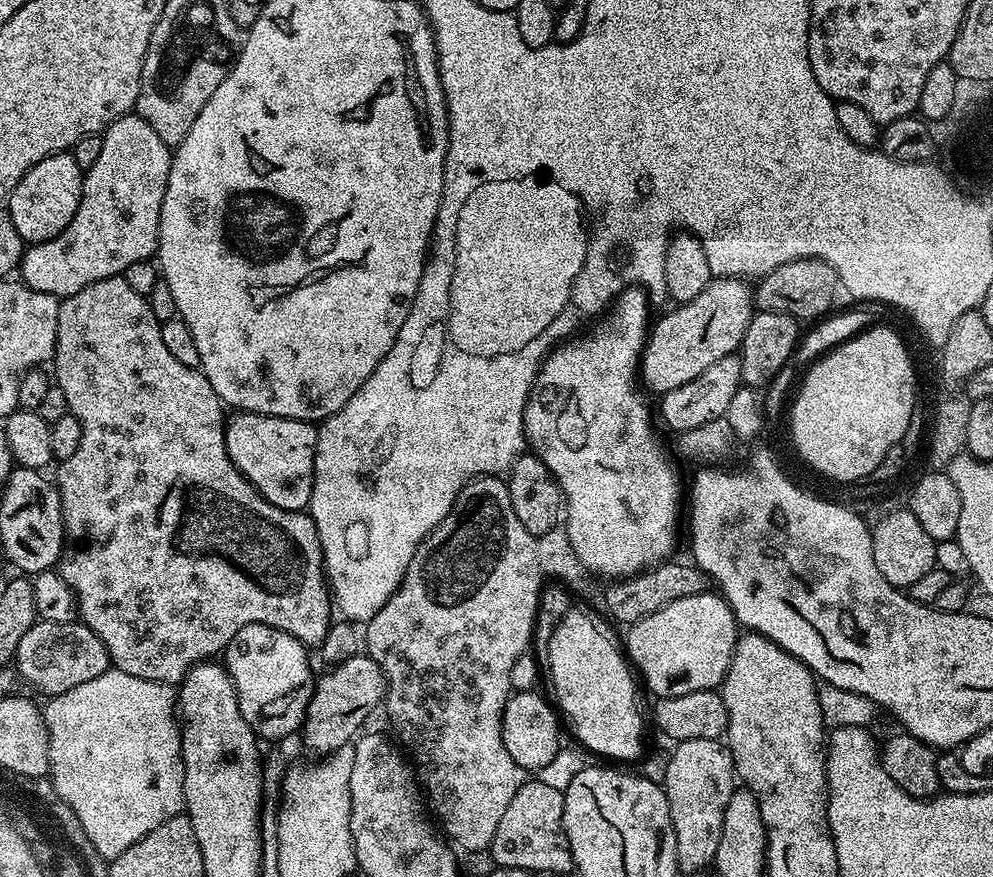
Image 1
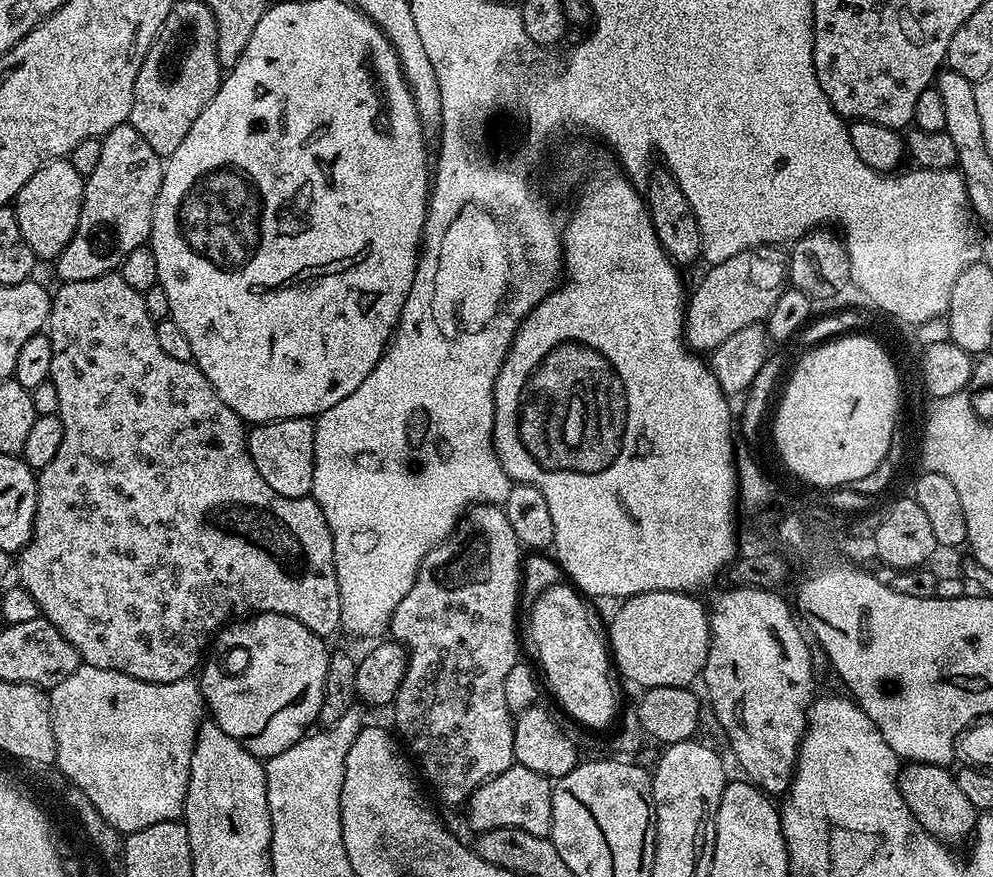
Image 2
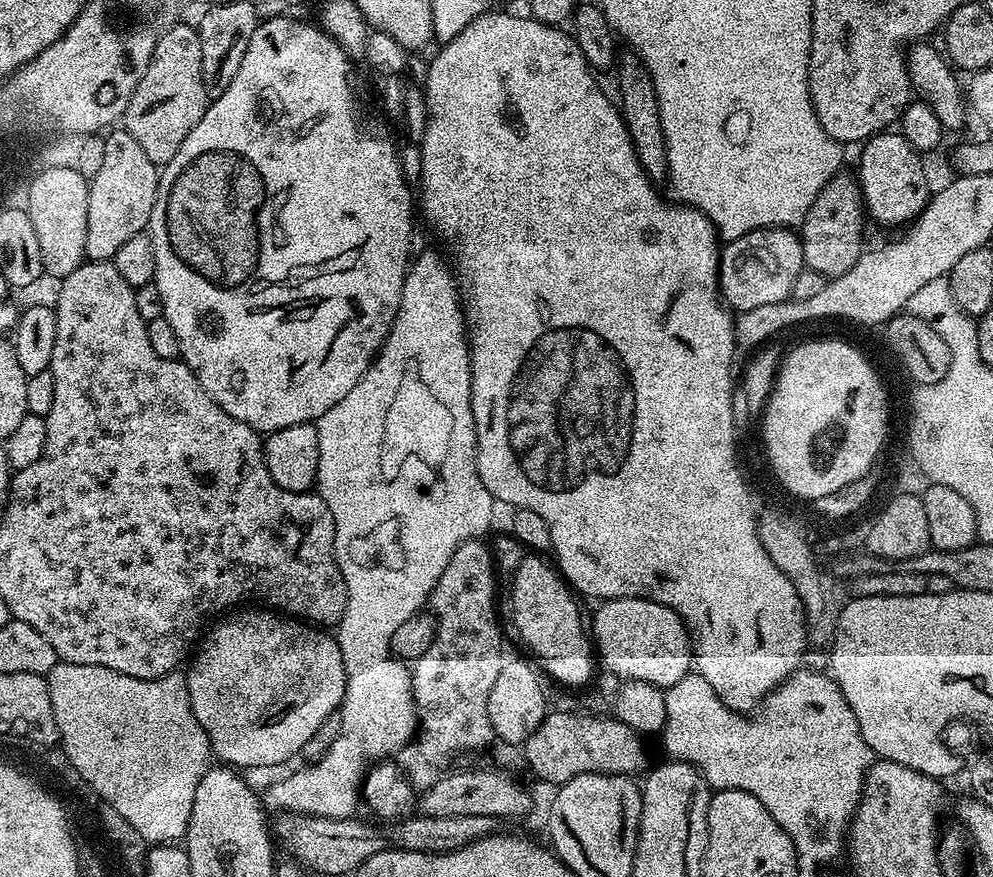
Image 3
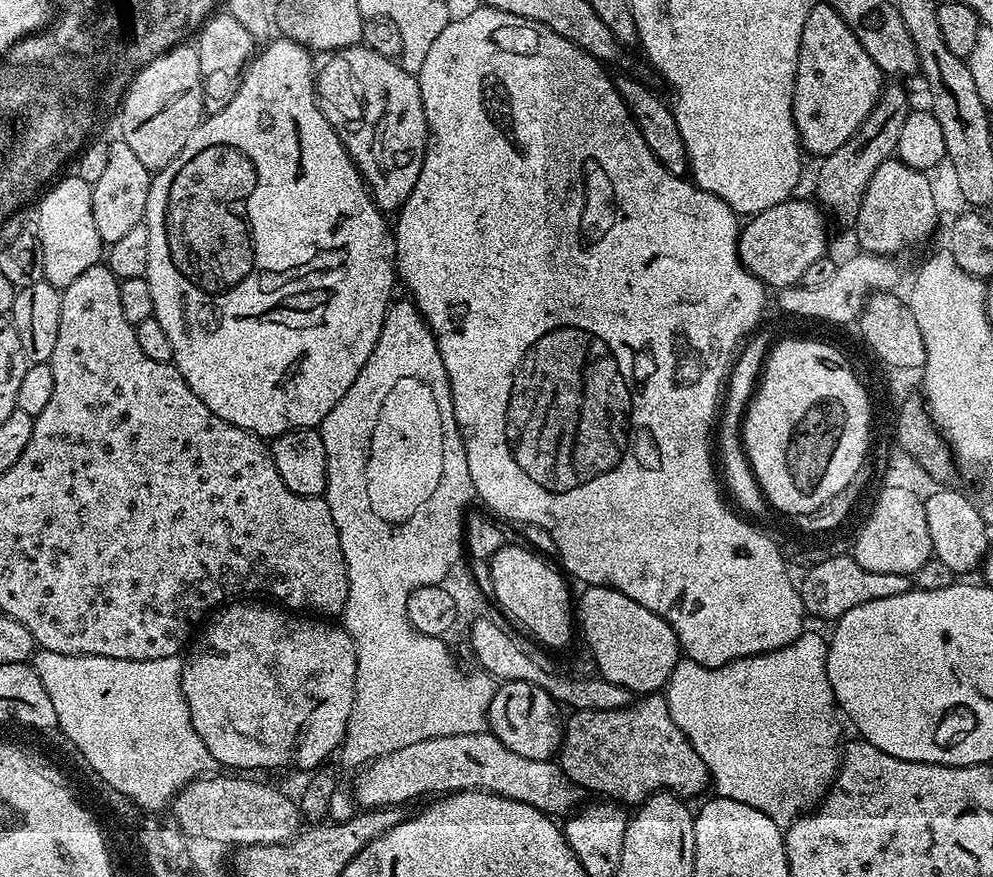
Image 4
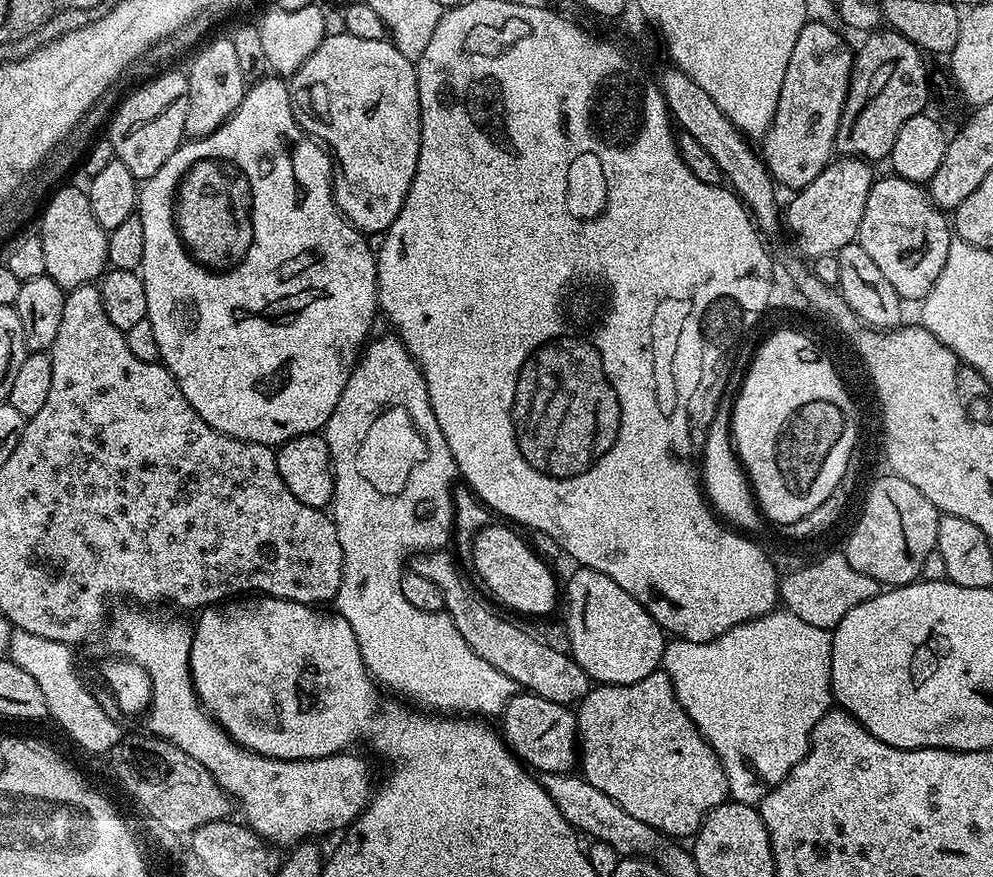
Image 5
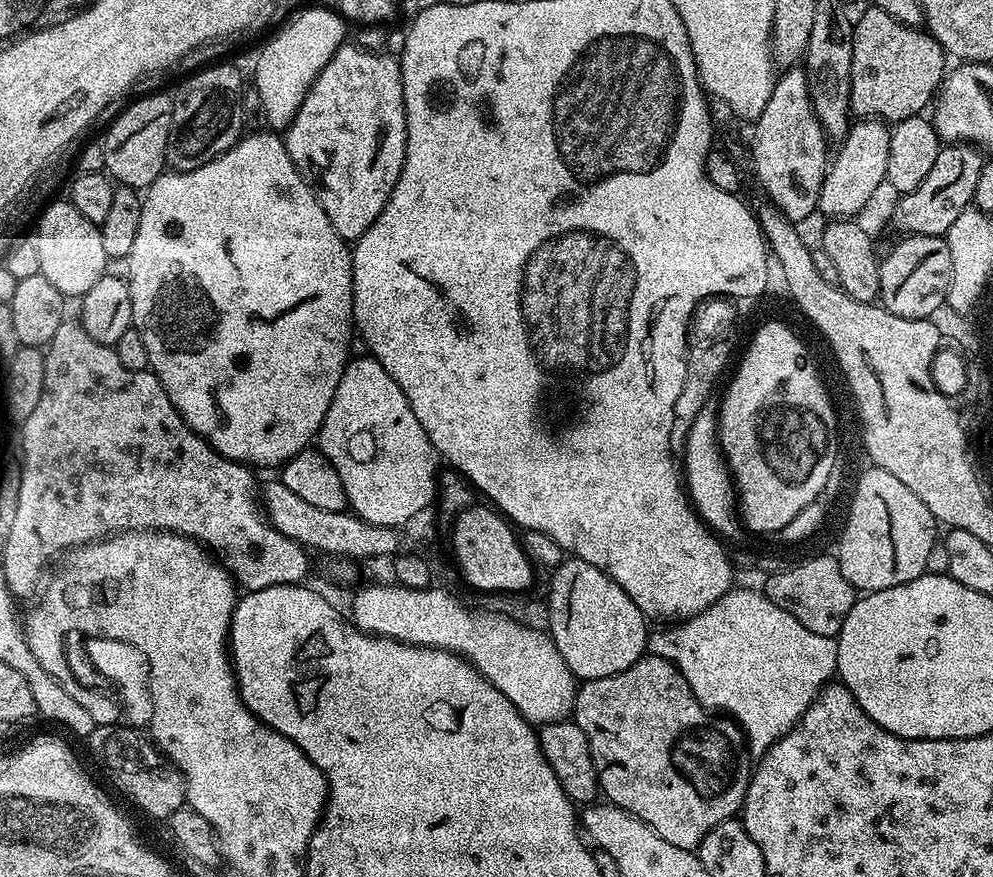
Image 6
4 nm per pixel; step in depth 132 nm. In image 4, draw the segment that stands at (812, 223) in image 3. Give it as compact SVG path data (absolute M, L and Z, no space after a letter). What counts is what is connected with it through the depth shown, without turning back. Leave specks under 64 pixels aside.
M881 91L876 105L870 114L858 126L858 130L834 154L823 157L819 161L820 173L816 176L816 196L821 209L826 210L840 224L855 225L858 210L862 206L862 198L866 194L866 186L870 178L874 178L874 170L882 166L882 162L896 156L898 134L902 131L902 122L906 122L910 111L908 96L904 92Z

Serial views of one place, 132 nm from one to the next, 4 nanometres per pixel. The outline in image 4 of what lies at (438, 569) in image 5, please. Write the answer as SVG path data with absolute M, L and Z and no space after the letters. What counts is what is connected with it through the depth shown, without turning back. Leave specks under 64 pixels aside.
M476 620L468 632L468 640L481 669L497 681L513 680L514 682L530 682L534 686L542 686L549 692L557 705L568 710L618 710L627 708L634 700L634 694L626 686L618 686L618 682L605 680L599 674L589 674L583 678L575 674L555 676L547 672L510 633L499 628L492 620Z

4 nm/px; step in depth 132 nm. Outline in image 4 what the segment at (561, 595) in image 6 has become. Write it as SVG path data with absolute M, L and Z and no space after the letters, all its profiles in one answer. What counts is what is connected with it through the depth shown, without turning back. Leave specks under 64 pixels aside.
M593 584L583 589L584 593L578 596L574 604L574 616L578 621L578 628L584 631L584 640L586 643L587 651L591 652L593 658L596 660L595 671L603 676L605 680L610 682L618 682L618 686L626 686L633 694L656 694L667 685L668 680L674 674L676 665L682 659L682 649L678 638L674 634L674 630L665 622L661 616L656 612L646 610L646 606L638 606L638 602L634 602L634 598L626 598L626 594L622 594L616 588L607 588L601 584Z

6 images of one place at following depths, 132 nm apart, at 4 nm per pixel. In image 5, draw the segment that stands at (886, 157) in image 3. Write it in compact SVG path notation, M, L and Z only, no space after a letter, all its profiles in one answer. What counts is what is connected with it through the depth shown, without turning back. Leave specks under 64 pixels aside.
M895 174L887 175L881 180L880 177L873 179L858 242L902 301L920 302L934 282L938 282L942 266L946 266L946 254L954 232L949 217L932 203L921 185Z

